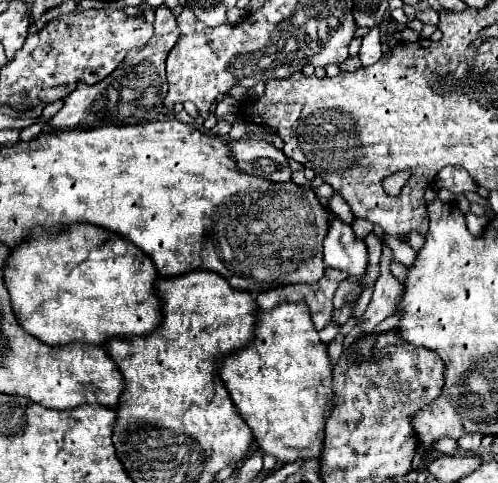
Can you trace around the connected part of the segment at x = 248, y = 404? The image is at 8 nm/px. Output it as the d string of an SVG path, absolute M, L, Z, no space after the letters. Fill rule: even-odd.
M282 303L280 307L274 307L274 311L260 311L252 343L244 347L244 351L236 351L224 359L220 377L242 419L250 425L262 453L276 457L280 463L310 461L322 455L324 423L334 409L334 377L328 347L320 341L318 329L304 303Z

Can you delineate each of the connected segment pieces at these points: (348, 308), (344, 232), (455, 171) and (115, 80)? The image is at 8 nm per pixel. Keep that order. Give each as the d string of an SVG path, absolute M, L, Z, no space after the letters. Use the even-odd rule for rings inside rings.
M346 303L342 309L334 311L334 313L332 313L334 321L336 321L336 323L340 323L340 325L344 325L344 323L346 323L346 321L352 317L352 311L354 311L354 307L356 307L356 303Z
M332 215L332 227L324 239L326 267L340 269L350 277L362 277L368 267L366 243L352 233L352 227Z
M444 167L434 181L435 187L438 189L448 189L452 193L468 193L468 191L476 191L478 185L476 181L460 167Z
M168 7L156 9L154 19L154 37L142 49L130 51L126 59L120 63L112 75L102 79L100 83L88 87L80 85L64 99L64 107L48 121L52 131L56 129L94 129L100 125L140 125L148 121L166 119L164 111L164 97L168 91L164 61L174 43L178 41L178 25L176 17L170 13Z

